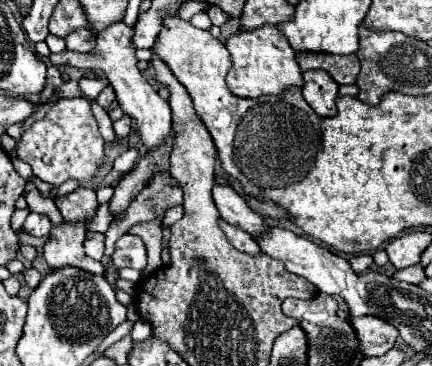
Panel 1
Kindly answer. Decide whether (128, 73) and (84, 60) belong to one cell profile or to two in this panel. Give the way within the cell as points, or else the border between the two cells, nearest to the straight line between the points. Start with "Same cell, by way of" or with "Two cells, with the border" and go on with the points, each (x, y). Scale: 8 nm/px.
Same cell, by way of (107, 64)

